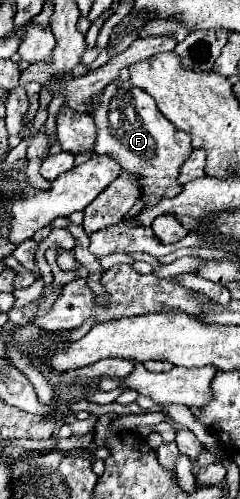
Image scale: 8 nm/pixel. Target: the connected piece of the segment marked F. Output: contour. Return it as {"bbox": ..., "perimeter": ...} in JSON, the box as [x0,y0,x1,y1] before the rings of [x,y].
{"bbox":[92,80,192,204],"perimeter":[[[112,80],[98,102],[98,108],[92,112],[94,122],[98,124],[98,140],[96,154],[114,156],[118,164],[134,174],[144,174],[142,192],[148,196],[146,204],[154,204],[162,196],[176,196],[180,192],[180,184],[176,182],[178,168],[182,160],[192,152],[190,136],[186,132],[178,132],[160,112],[156,100],[142,92],[142,88],[134,88],[128,80]]]}

